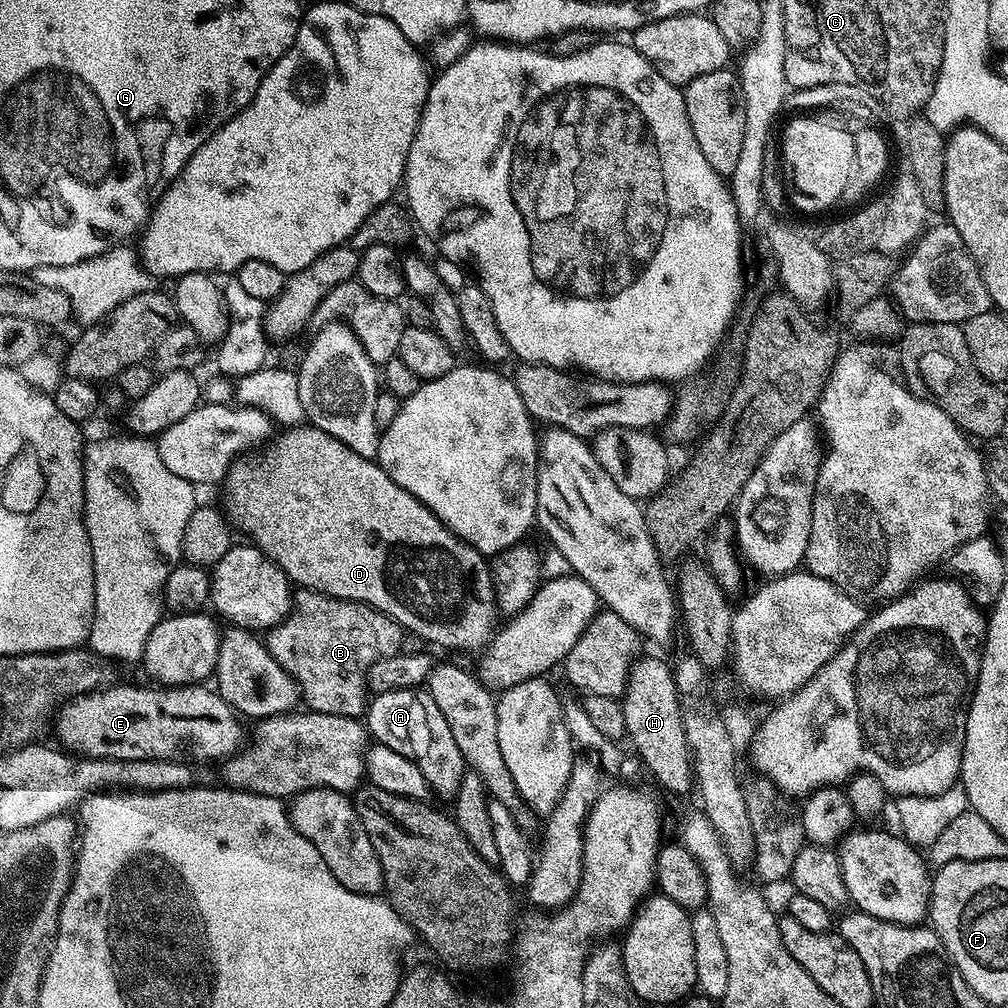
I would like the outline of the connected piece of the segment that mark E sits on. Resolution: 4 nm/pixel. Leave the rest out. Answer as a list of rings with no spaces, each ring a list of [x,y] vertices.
[[[116,684],[113,688],[101,686],[94,692],[71,700],[59,711],[54,728],[60,731],[65,749],[75,750],[85,757],[108,760],[158,759],[187,762],[223,762],[241,751],[244,728],[241,717],[208,686],[151,686],[139,688],[136,684]]]

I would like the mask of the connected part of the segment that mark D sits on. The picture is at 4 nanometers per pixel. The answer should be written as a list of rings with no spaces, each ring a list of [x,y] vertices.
[[[304,422],[299,427],[289,427],[284,435],[268,453],[260,460],[260,465],[255,468],[252,464],[237,463],[226,478],[228,496],[232,499],[231,515],[240,519],[240,528],[249,532],[251,543],[266,553],[281,570],[288,575],[293,585],[309,592],[321,592],[323,596],[333,596],[339,600],[353,600],[359,604],[368,604],[377,608],[390,619],[397,620],[400,627],[413,636],[421,636],[429,645],[437,644],[440,648],[449,648],[452,652],[476,652],[488,648],[492,643],[494,633],[497,631],[496,616],[496,584],[492,581],[492,569],[489,561],[474,546],[470,546],[462,538],[458,538],[450,531],[437,516],[428,509],[410,490],[398,486],[386,470],[380,468],[375,459],[354,454],[350,446],[338,442],[326,430],[318,430],[311,424]]]

